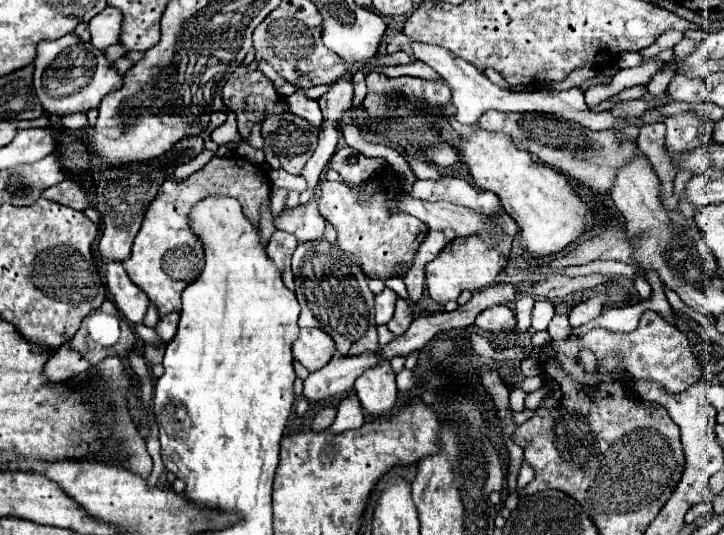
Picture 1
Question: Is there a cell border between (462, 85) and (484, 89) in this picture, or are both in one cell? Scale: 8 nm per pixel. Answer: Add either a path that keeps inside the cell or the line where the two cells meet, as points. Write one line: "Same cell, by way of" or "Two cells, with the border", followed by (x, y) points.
Same cell, by way of (473, 90)

